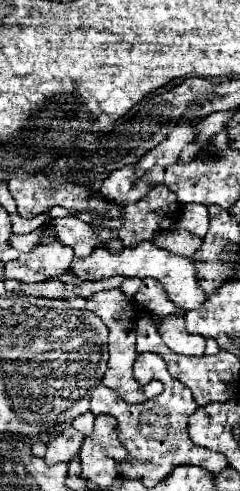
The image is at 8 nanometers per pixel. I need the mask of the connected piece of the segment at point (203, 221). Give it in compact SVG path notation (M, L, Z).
M185 205L181 209L181 219L187 231L191 231L197 237L205 237L209 225L209 213L205 205Z

